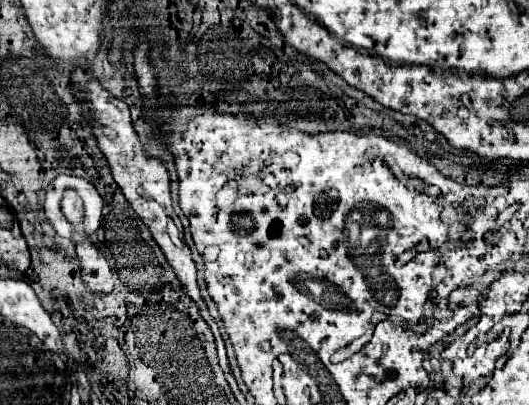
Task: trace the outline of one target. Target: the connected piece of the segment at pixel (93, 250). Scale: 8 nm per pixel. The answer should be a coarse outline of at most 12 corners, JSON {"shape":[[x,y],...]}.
{"shape":[[88,244],[76,252],[88,290],[108,294],[112,274],[102,252]]}

